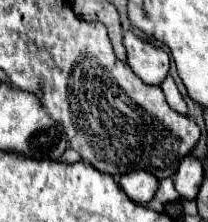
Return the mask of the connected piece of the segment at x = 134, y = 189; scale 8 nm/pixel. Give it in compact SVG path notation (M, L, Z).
M133 172L133 174L121 176L121 188L123 188L123 192L133 202L143 204L143 206L147 206L155 198L157 186L159 186L159 180L153 178L151 174L145 174L145 172Z

